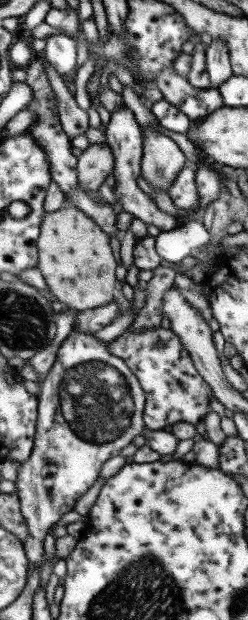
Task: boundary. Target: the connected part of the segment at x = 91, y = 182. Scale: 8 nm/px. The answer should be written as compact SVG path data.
M106 144L90 145L78 157L77 178L85 190L98 190L115 171L113 150Z

